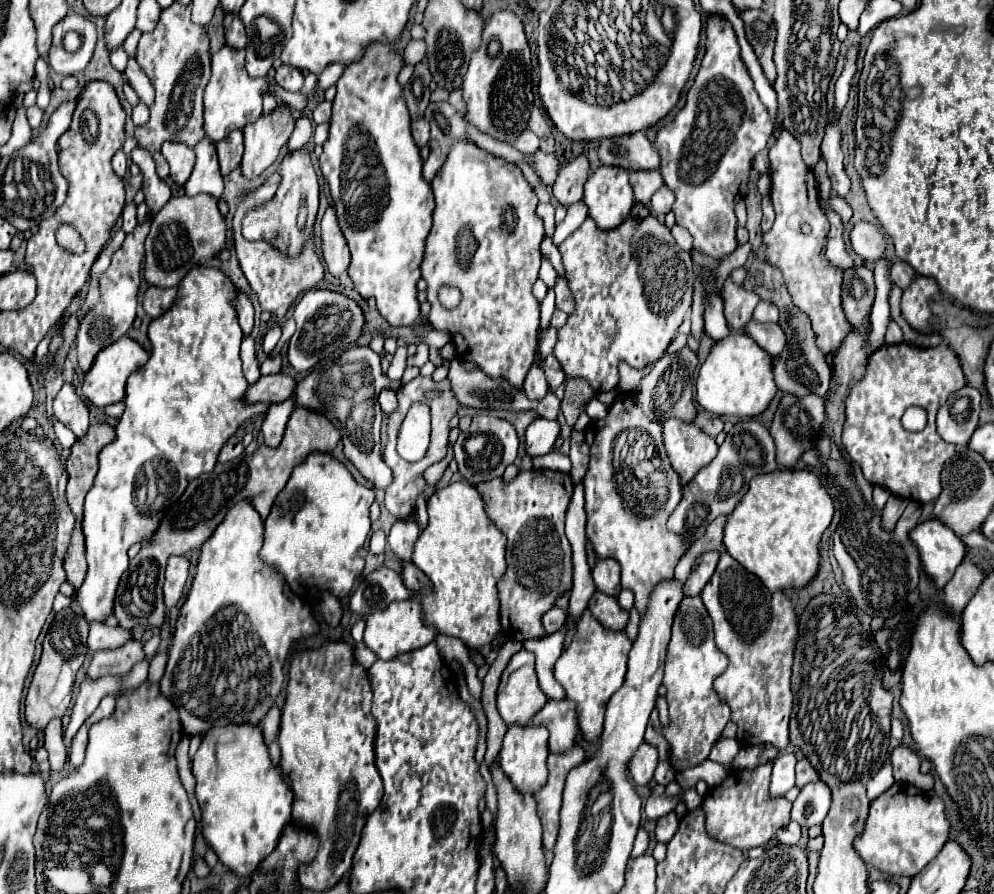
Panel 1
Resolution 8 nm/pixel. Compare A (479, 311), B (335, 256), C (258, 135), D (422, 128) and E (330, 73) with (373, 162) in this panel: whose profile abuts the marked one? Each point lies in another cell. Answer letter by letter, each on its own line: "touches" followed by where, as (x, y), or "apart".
A: touches (429, 229)
B: touches (343, 236)
C: apart
D: touches (412, 135)
E: touches (340, 76)

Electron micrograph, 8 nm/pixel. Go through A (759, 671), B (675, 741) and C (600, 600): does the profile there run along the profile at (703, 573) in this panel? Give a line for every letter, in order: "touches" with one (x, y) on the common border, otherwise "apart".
A: touches (712, 574)
B: touches (692, 595)
C: apart

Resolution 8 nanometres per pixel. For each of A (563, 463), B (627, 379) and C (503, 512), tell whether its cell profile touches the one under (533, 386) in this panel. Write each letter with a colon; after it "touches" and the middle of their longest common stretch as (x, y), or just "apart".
A: apart
B: apart
C: apart

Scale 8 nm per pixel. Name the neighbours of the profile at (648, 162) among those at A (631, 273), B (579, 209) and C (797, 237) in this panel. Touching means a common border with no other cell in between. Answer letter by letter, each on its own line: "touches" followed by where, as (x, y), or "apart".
A: apart
B: apart
C: apart

